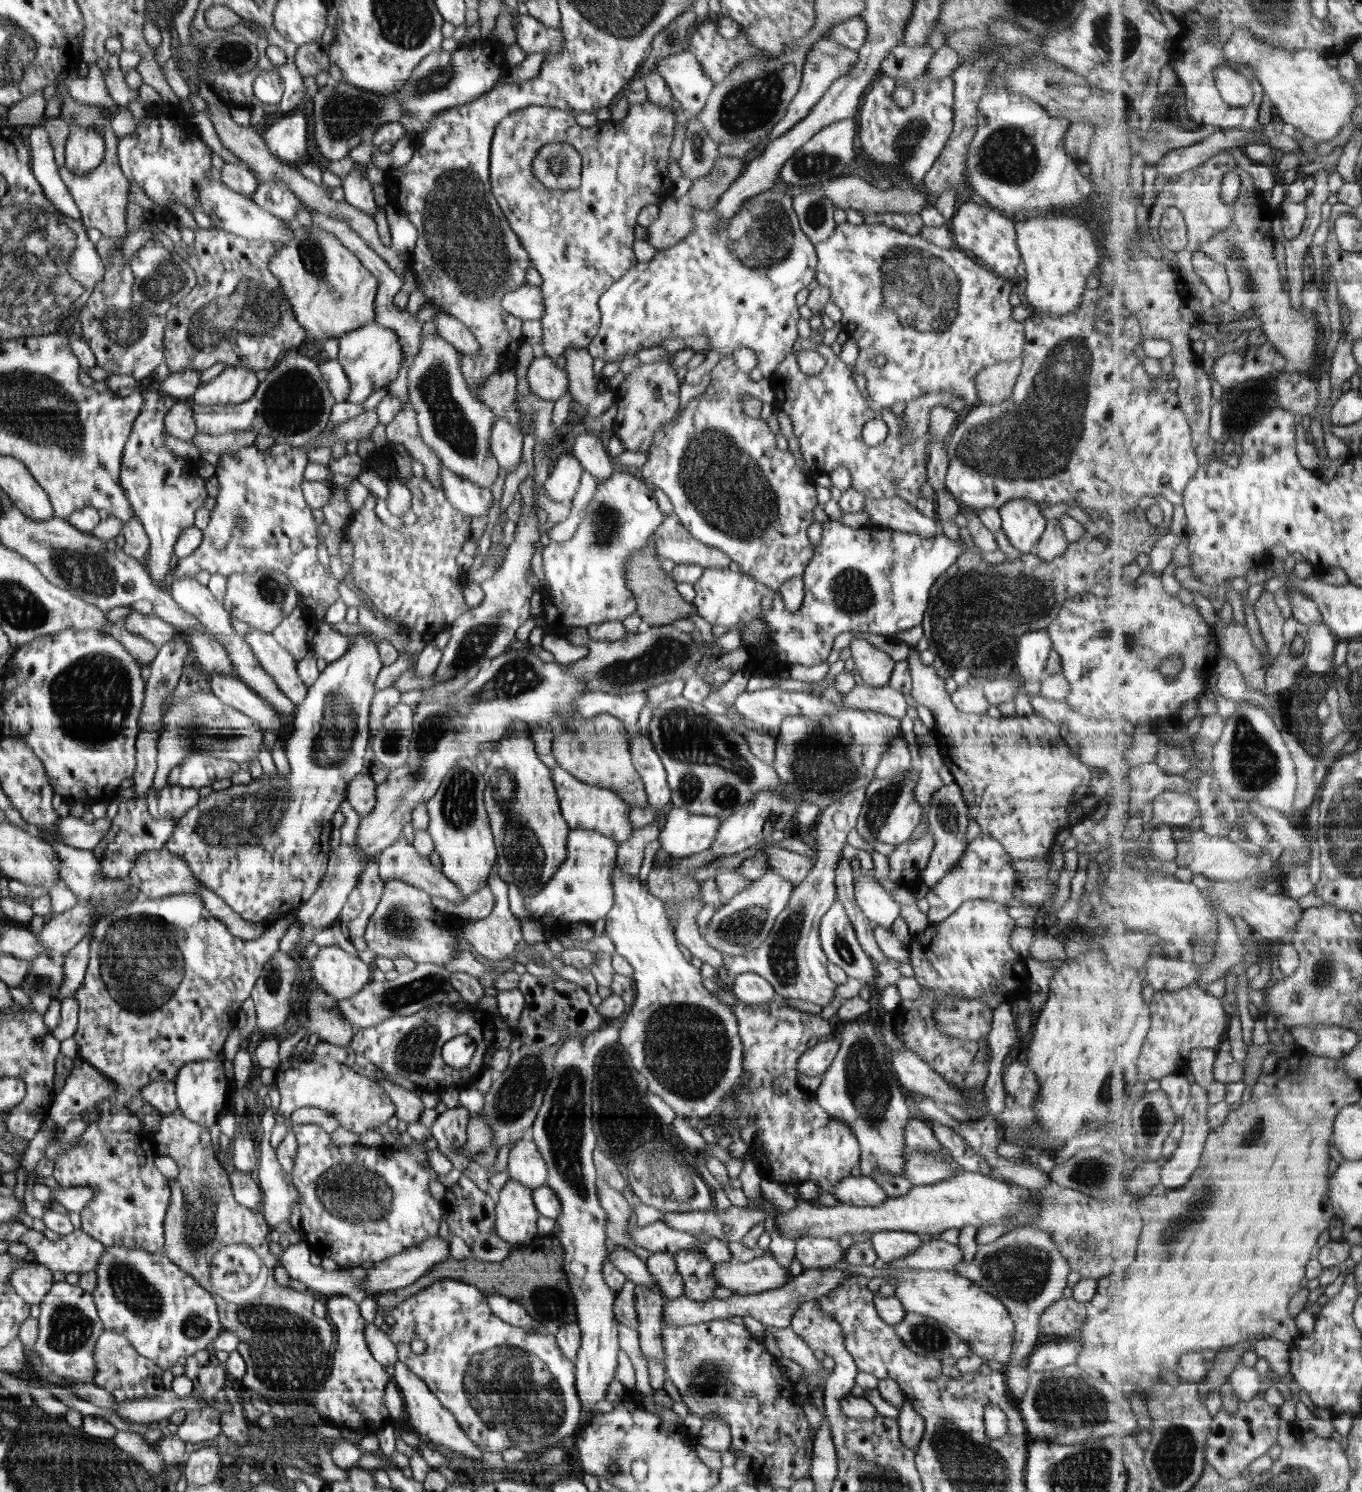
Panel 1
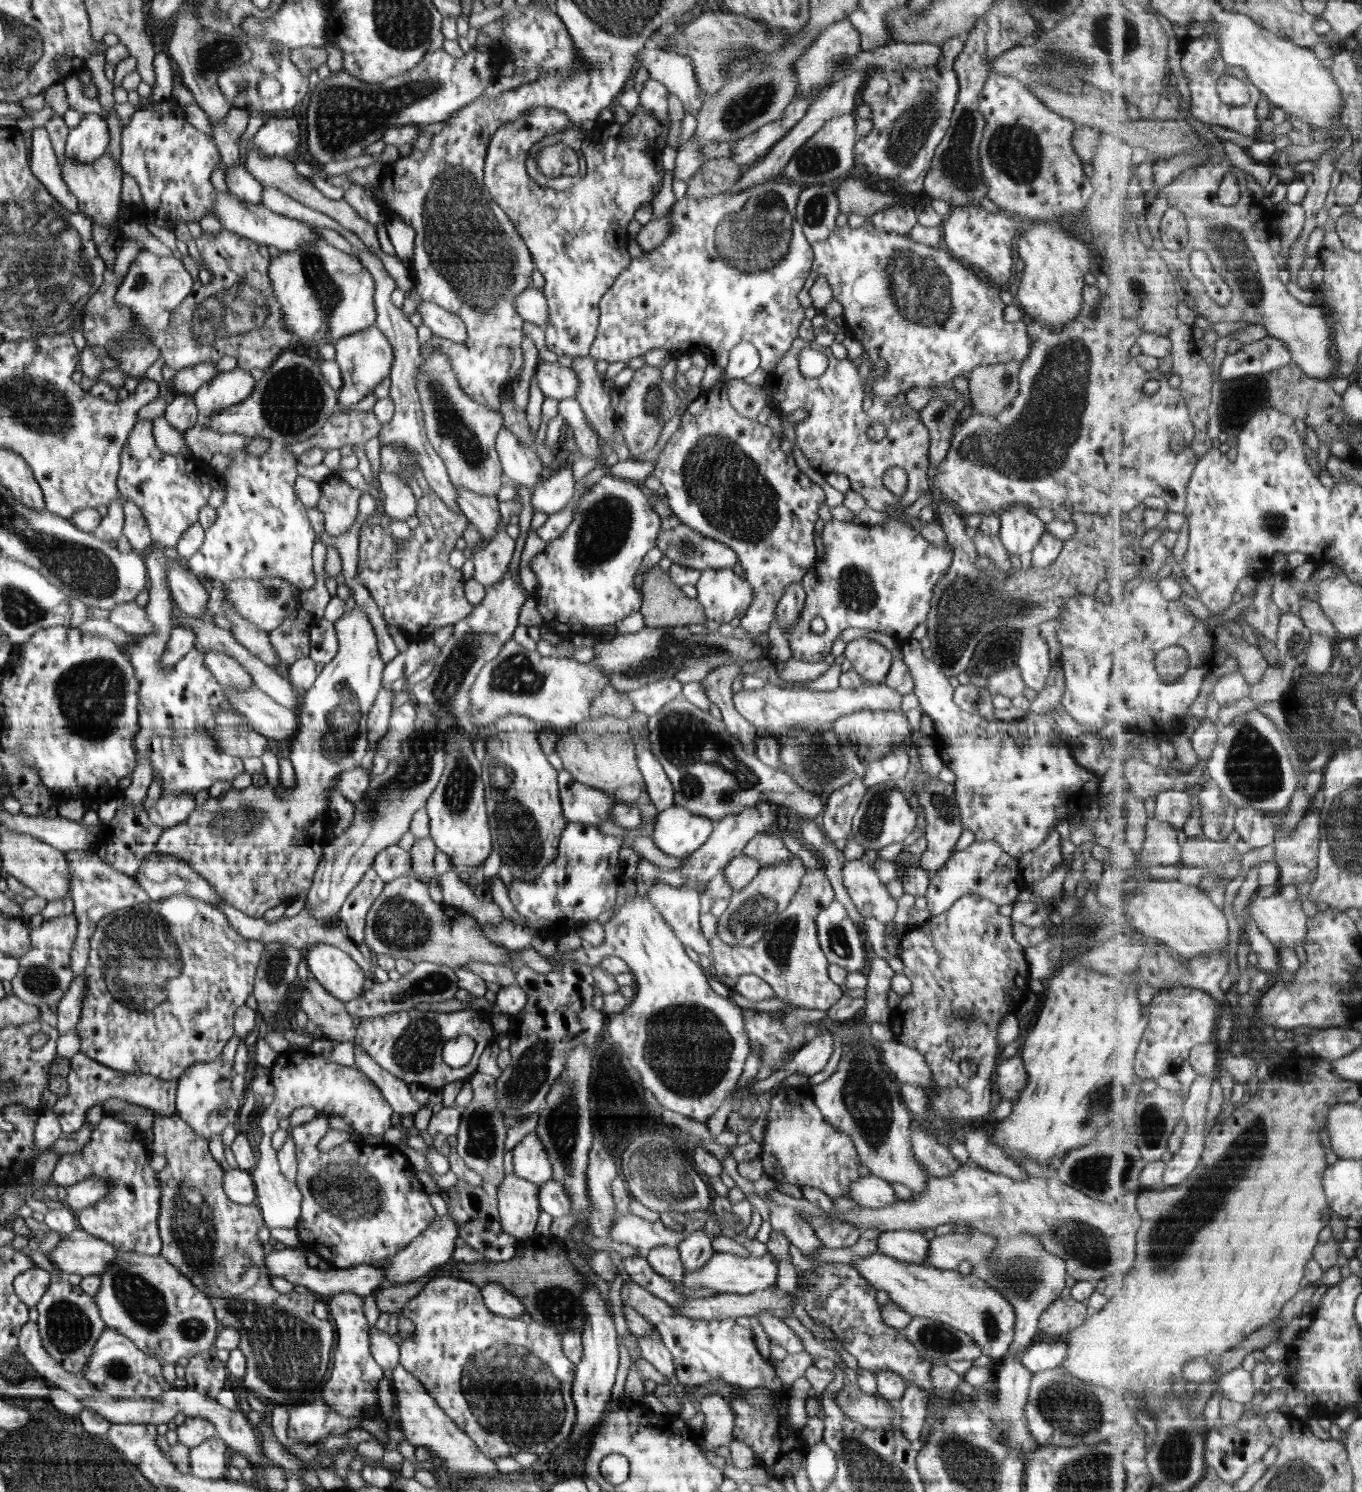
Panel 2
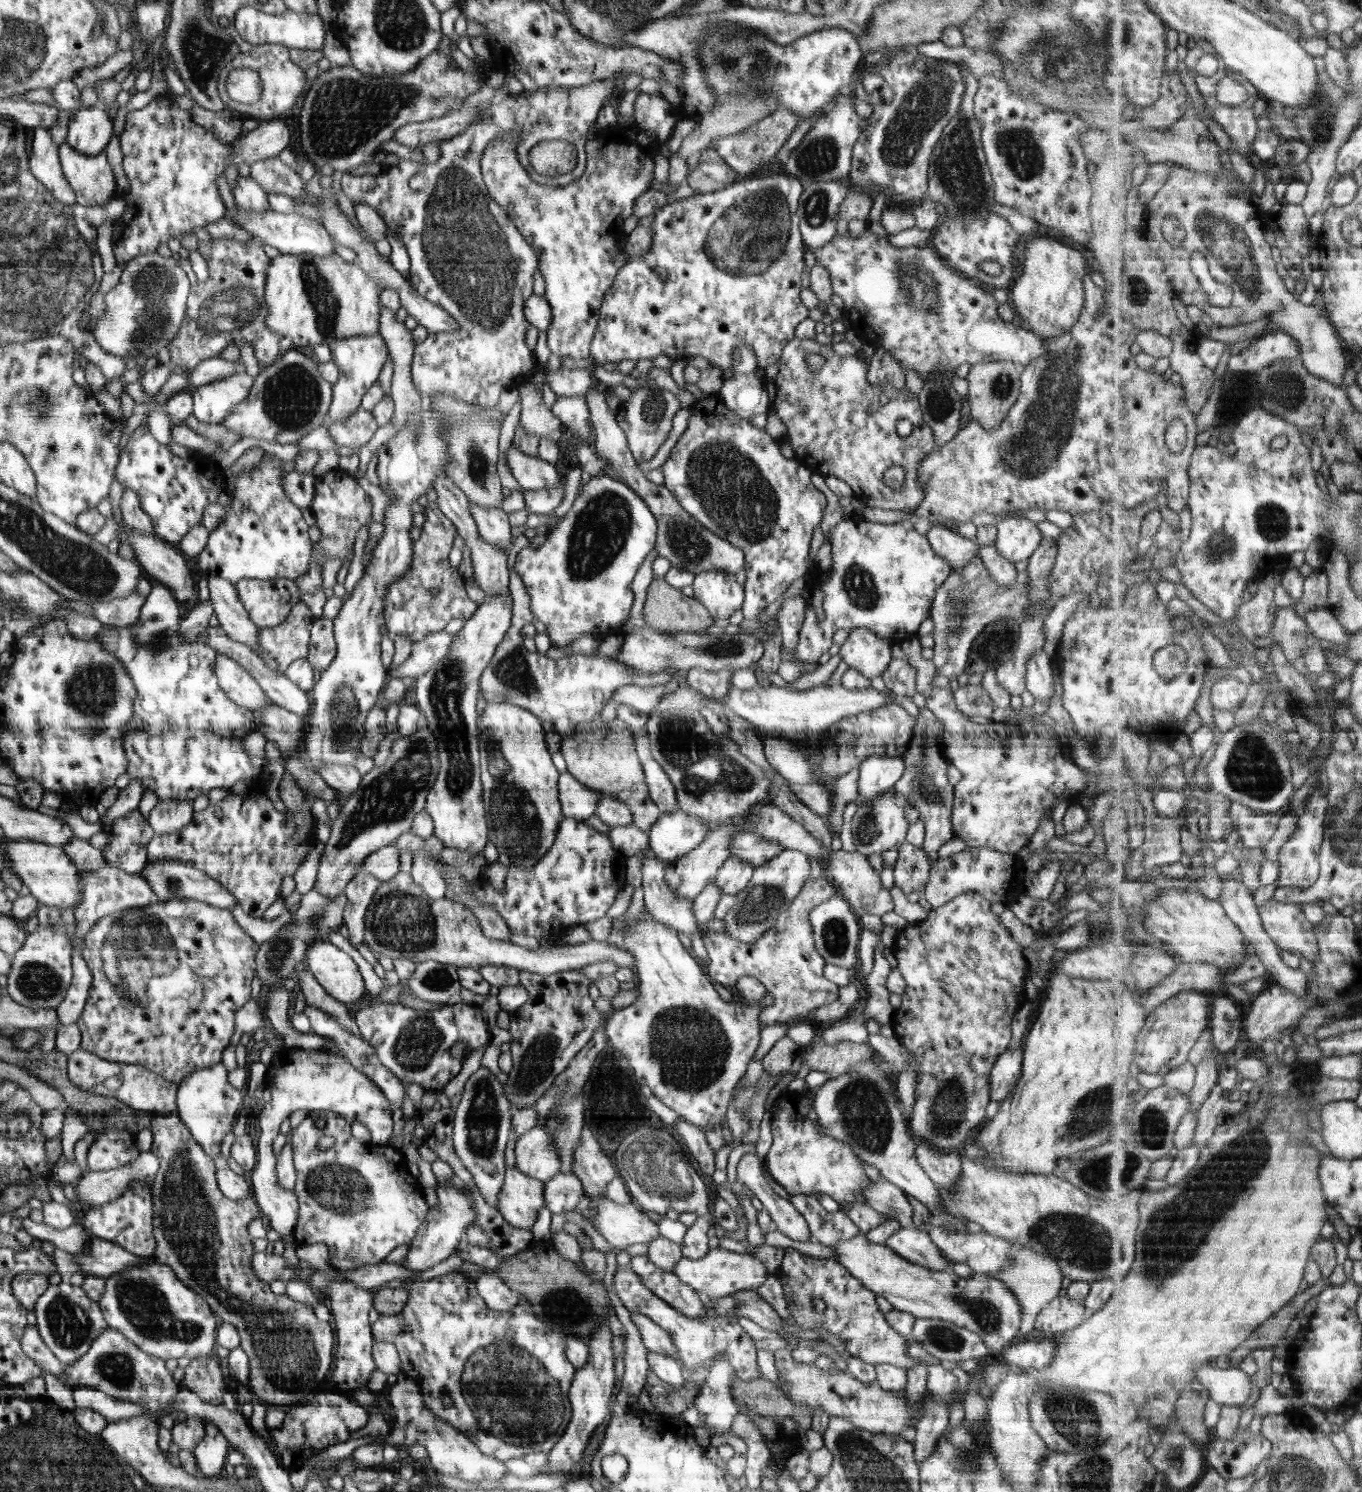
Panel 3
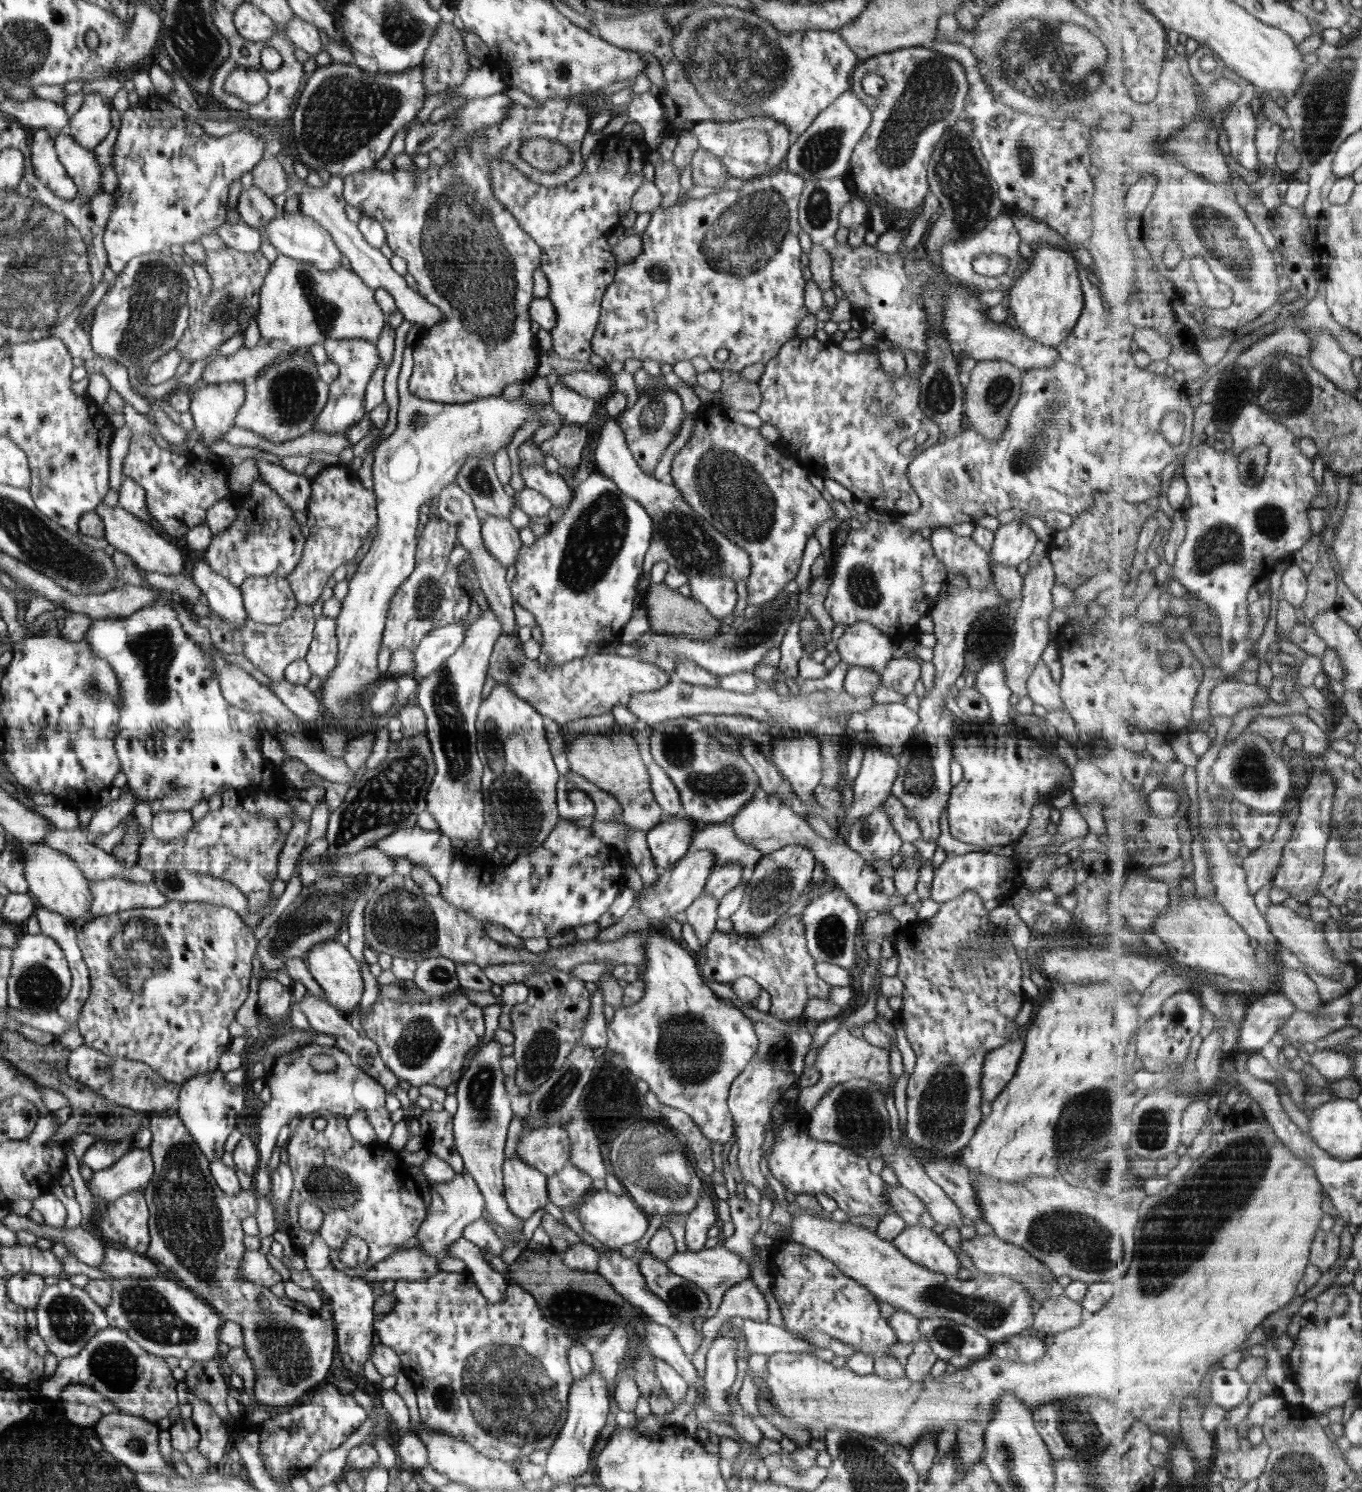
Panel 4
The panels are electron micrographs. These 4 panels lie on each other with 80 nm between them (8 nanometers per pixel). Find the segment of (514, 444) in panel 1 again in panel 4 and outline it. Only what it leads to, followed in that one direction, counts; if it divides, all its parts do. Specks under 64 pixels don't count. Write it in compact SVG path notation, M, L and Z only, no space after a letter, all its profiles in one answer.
M519 465L524 484L533 488L551 500L553 508L567 508L573 494L564 478L558 473L552 473L542 465Z

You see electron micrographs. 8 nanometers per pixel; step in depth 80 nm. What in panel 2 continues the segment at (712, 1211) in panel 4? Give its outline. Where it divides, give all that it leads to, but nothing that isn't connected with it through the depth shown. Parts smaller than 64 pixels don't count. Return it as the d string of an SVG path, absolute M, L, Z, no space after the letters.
M701 1225L701 1228L694 1232L687 1231L685 1239L677 1246L684 1271L695 1271L703 1267L714 1252L703 1227Z

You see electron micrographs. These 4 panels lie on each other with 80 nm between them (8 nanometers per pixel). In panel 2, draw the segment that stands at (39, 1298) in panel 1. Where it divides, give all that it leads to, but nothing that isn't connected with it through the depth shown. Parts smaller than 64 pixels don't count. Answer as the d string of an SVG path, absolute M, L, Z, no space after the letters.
M35 1266L33 1269L20 1273L13 1281L13 1287L18 1298L26 1306L37 1306L47 1292L53 1279L50 1272Z

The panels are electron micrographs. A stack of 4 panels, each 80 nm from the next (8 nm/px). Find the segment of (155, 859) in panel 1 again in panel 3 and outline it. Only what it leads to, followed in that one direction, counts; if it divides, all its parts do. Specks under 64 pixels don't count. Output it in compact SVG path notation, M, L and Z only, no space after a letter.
M172 860L156 861L147 864L143 868L141 877L149 883L150 888L157 894L159 901L191 899L192 901L209 903L215 908L229 909L230 911L237 906L236 898L230 892L226 892L226 888L220 882L210 879L192 864Z

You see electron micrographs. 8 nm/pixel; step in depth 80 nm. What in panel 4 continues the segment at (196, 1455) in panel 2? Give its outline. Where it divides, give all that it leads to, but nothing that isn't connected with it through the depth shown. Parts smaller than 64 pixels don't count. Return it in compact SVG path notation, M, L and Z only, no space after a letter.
M193 1396L191 1403L192 1421L201 1432L197 1449L211 1462L211 1468L215 1470L226 1448L231 1447L232 1438L223 1421L206 1400Z

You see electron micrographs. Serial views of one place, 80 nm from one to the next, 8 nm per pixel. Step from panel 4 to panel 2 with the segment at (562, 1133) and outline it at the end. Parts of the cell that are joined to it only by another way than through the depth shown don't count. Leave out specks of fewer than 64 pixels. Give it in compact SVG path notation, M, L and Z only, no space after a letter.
M535 1130L527 1134L511 1151L513 1172L539 1187L553 1178L553 1168L548 1154Z

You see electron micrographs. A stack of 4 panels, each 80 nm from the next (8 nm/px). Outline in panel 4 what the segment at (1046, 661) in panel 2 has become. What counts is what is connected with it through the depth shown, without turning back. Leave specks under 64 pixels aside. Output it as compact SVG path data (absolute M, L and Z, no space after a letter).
M1042 659L1037 662L1035 669L1029 674L1026 688L1032 702L1040 704L1047 711L1065 709L1065 712L1068 712L1060 696L1059 686L1054 684L1050 669Z

